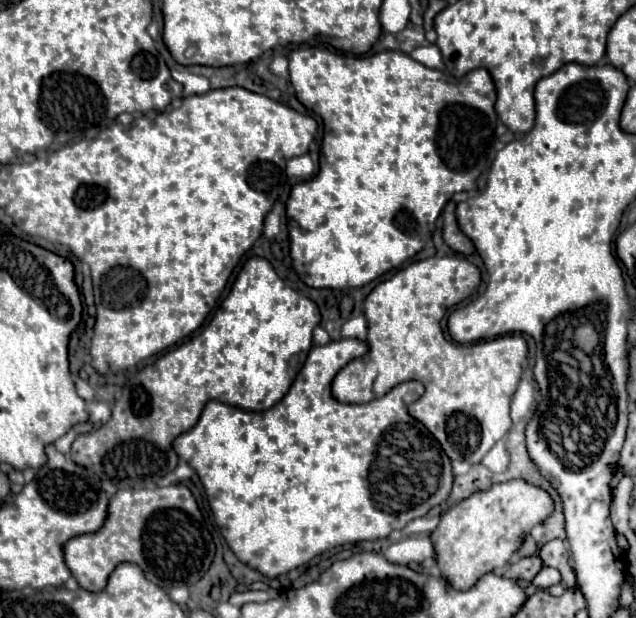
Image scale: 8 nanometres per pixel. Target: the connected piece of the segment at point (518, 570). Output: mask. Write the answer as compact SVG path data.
M538 555L524 557L524 559L516 561L516 563L512 563L510 569L504 573L504 577L512 577L516 581L528 581L530 583L540 573L542 567L544 567L544 563L542 563L542 559Z

